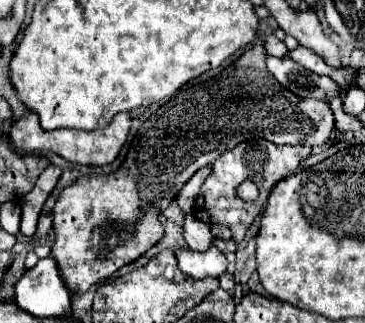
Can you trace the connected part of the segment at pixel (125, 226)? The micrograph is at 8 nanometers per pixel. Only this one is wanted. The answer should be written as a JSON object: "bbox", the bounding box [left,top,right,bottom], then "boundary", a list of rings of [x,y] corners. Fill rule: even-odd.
{"bbox":[52,45,334,295],"boundary":[[[262,45],[248,47],[234,63],[220,73],[204,73],[188,81],[172,99],[168,99],[150,119],[146,119],[134,135],[128,155],[122,165],[108,175],[78,177],[72,185],[62,189],[54,205],[54,245],[52,255],[58,261],[58,269],[72,291],[82,295],[92,283],[104,283],[114,271],[136,261],[148,249],[152,249],[162,237],[164,229],[158,215],[174,201],[184,183],[202,167],[212,165],[218,155],[234,149],[248,139],[266,139],[276,145],[308,145],[320,147],[328,141],[334,129],[334,115],[328,101],[302,99],[284,85],[280,85],[266,69],[266,49]]]}

